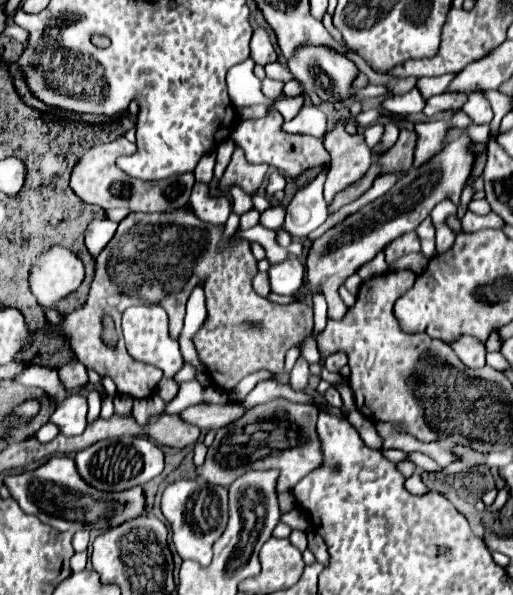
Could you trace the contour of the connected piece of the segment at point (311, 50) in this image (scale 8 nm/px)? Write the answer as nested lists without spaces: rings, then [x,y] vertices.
[[[302,44],[294,50],[292,58],[288,60],[288,68],[294,74],[294,78],[308,90],[316,92],[324,102],[338,102],[352,96],[352,80],[358,74],[358,68],[342,54],[330,50],[328,46],[314,46],[314,44]]]

